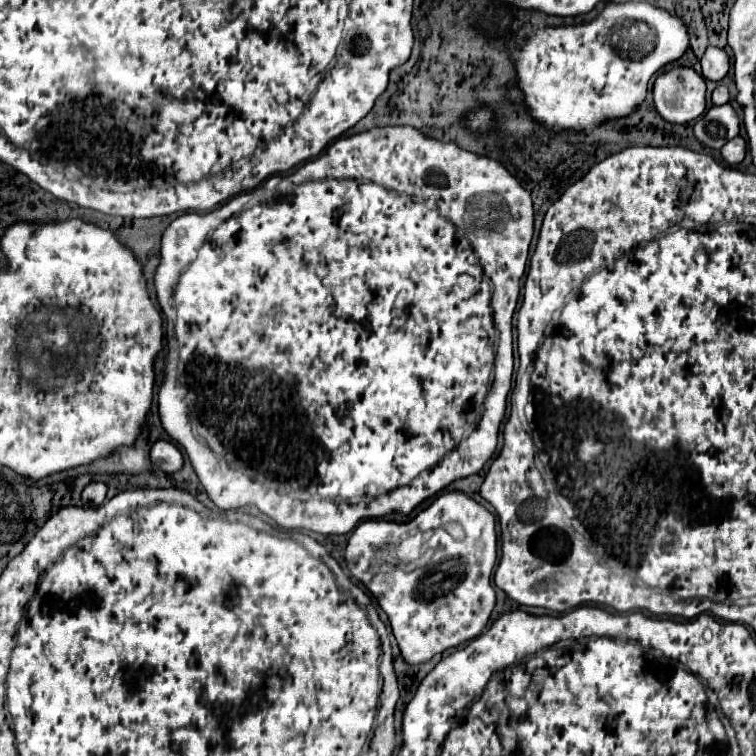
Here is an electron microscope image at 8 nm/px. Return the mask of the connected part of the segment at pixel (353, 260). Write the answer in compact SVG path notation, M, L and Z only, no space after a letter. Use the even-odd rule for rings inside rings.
M409 125L375 127L351 137L335 139L333 143L329 143L329 147L325 147L325 151L319 157L307 161L291 175L275 175L273 179L267 179L267 183L253 189L251 193L237 195L229 203L209 213L185 213L177 217L163 231L161 251L159 251L161 259L153 277L157 301L161 309L163 311L169 311L169 307L175 309L173 333L175 333L177 349L181 351L181 375L177 375L179 355L177 349L171 343L167 343L165 379L157 393L159 419L163 429L169 433L169 437L185 449L191 467L197 473L207 497L219 509L257 505L261 513L265 513L285 529L309 529L321 535L345 535L353 531L363 519L379 519L391 513L409 515L417 505L437 495L453 481L479 473L497 447L497 433L505 415L507 393L511 389L514 370L511 321L519 299L521 279L527 267L531 239L533 239L531 195L497 159L465 151L455 143L441 143L437 139L427 139L427 135L421 135L415 127ZM487 279L493 281L493 301ZM495 327L499 329L497 355L495 355L495 341L497 341ZM493 361L495 361L495 377L491 389L487 391ZM481 403L483 403L483 413L477 415L475 409ZM469 429L473 429L475 433L471 433L471 437L465 439L465 433ZM253 475L265 475L269 479L253 477Z

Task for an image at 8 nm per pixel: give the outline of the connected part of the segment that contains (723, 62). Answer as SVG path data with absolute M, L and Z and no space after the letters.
M707 47L701 59L703 77L709 81L721 81L729 73L729 55L719 47Z

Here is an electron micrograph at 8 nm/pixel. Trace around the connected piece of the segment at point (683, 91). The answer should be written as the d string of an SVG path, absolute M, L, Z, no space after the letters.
M675 67L657 77L653 101L669 123L689 123L705 111L705 79L689 67Z

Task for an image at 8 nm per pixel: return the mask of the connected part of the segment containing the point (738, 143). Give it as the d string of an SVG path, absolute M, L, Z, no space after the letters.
M743 137L731 139L731 141L725 143L723 149L721 149L723 159L725 159L727 163L731 163L731 165L741 163L741 161L745 159L745 153L747 153L747 145L745 145L745 139L743 139Z

